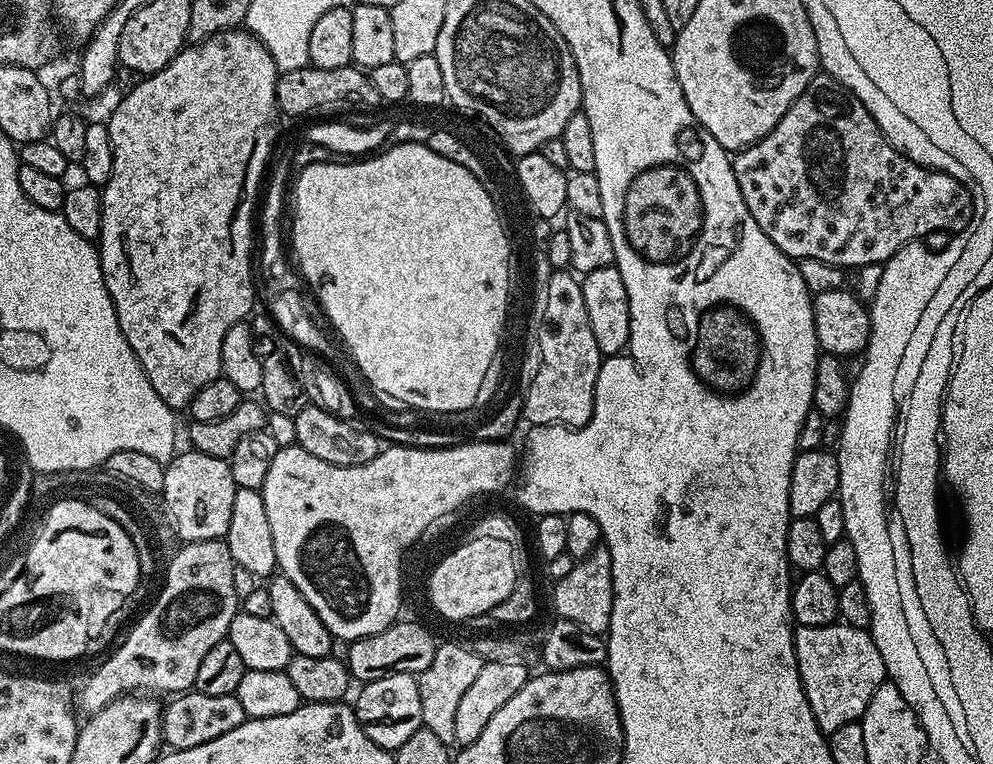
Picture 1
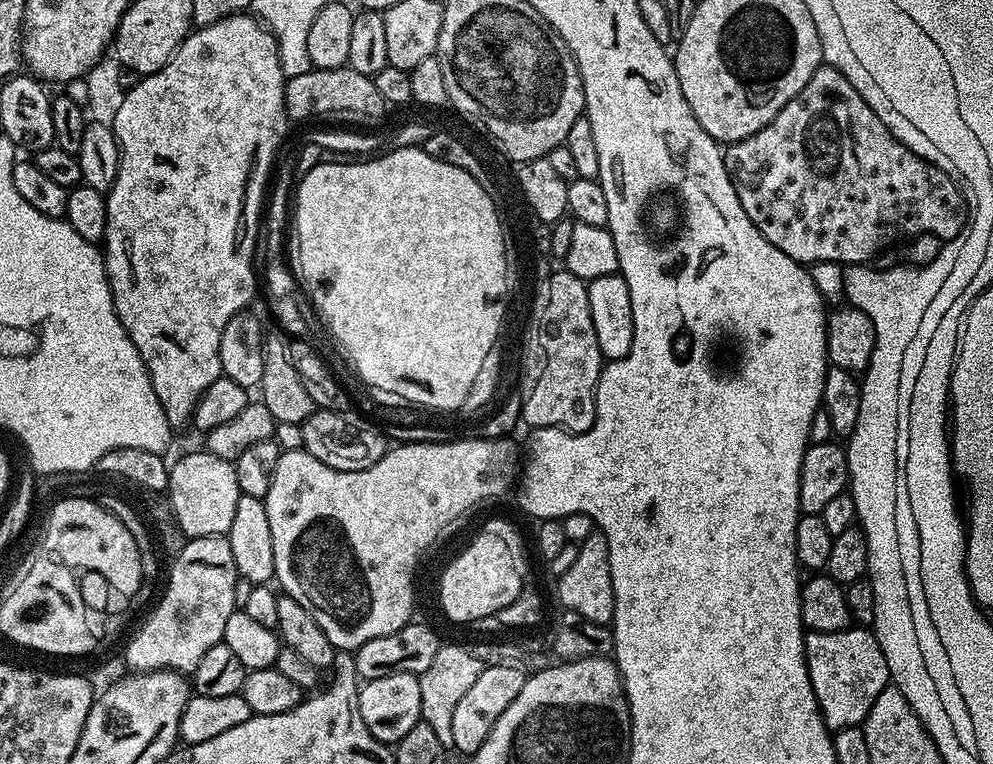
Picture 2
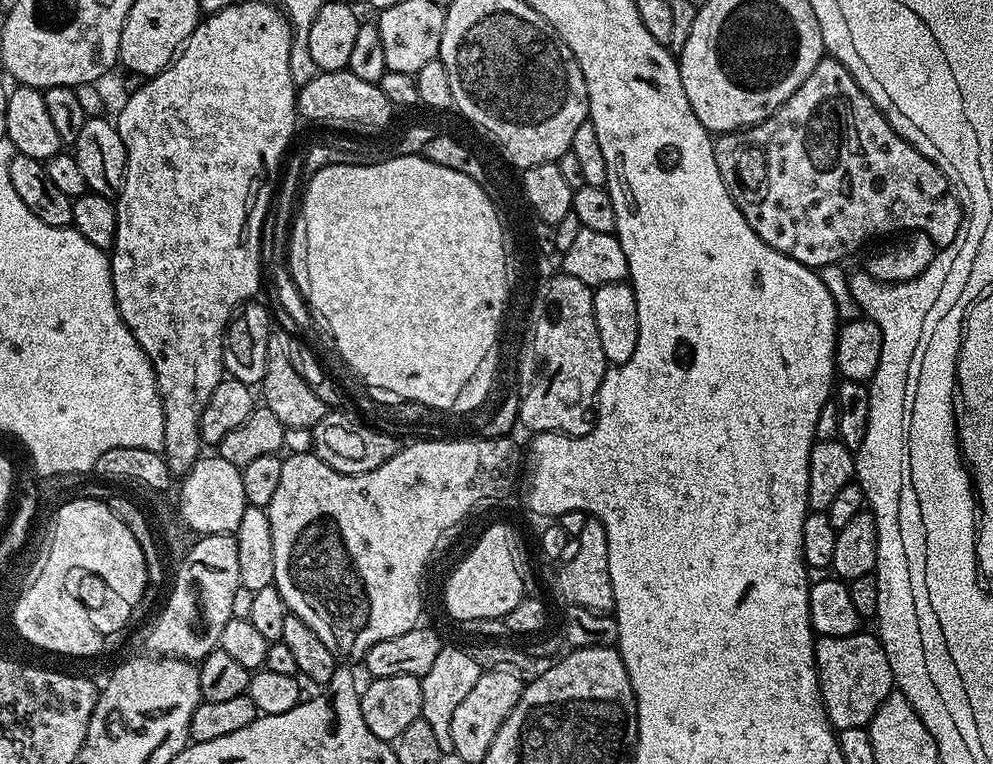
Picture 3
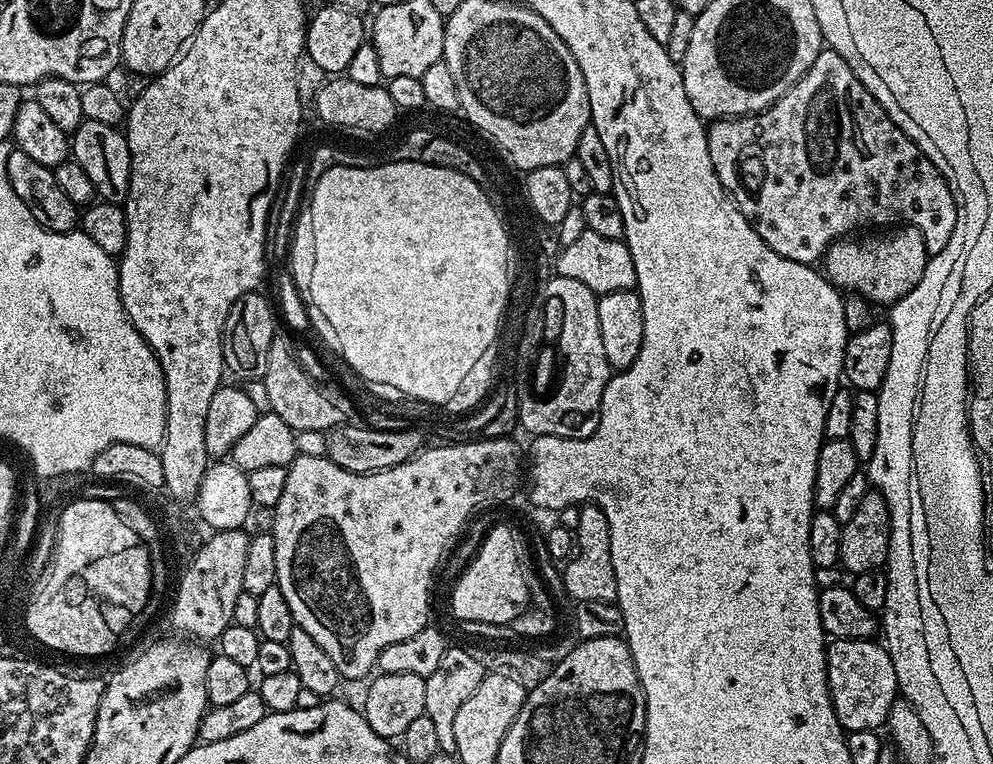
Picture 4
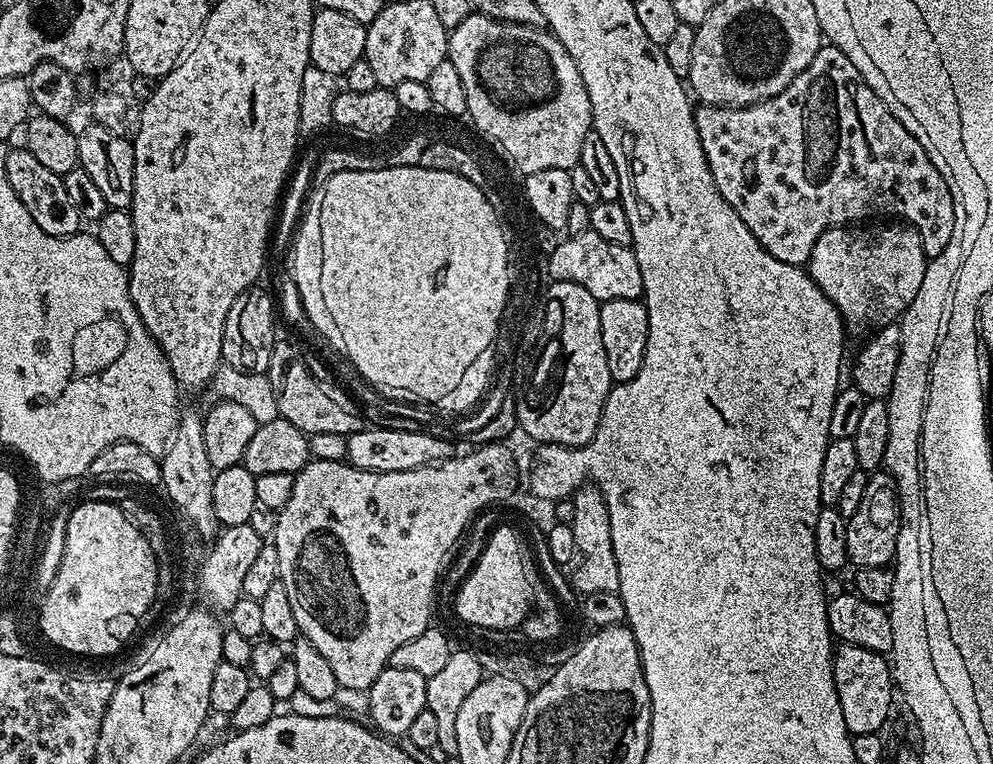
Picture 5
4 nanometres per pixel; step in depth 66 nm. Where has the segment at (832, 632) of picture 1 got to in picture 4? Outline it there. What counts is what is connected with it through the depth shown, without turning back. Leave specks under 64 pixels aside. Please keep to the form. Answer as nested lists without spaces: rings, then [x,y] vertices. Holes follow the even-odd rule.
[[[875,639],[832,640],[826,651],[830,698],[845,733],[883,729],[888,722],[890,706],[898,699],[898,678],[887,648]]]

